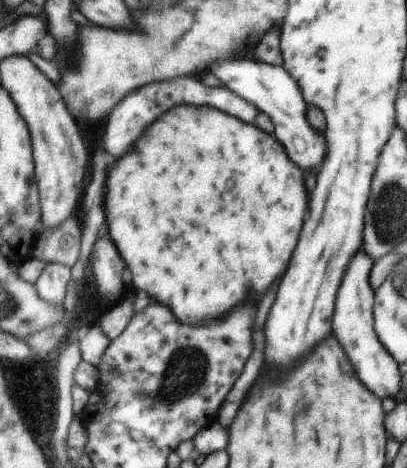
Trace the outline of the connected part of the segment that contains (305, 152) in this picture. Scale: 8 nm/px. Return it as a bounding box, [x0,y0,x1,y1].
[213,58,325,172]

